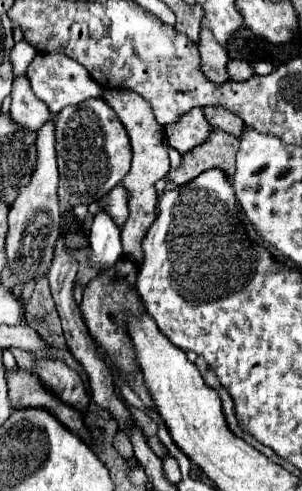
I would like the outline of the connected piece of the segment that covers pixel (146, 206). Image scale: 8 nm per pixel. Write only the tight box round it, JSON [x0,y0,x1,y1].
[104,89,170,263]

